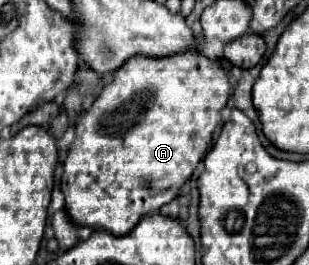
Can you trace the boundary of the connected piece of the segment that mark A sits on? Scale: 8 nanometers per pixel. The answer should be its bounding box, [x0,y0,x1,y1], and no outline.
[62,51,234,235]

